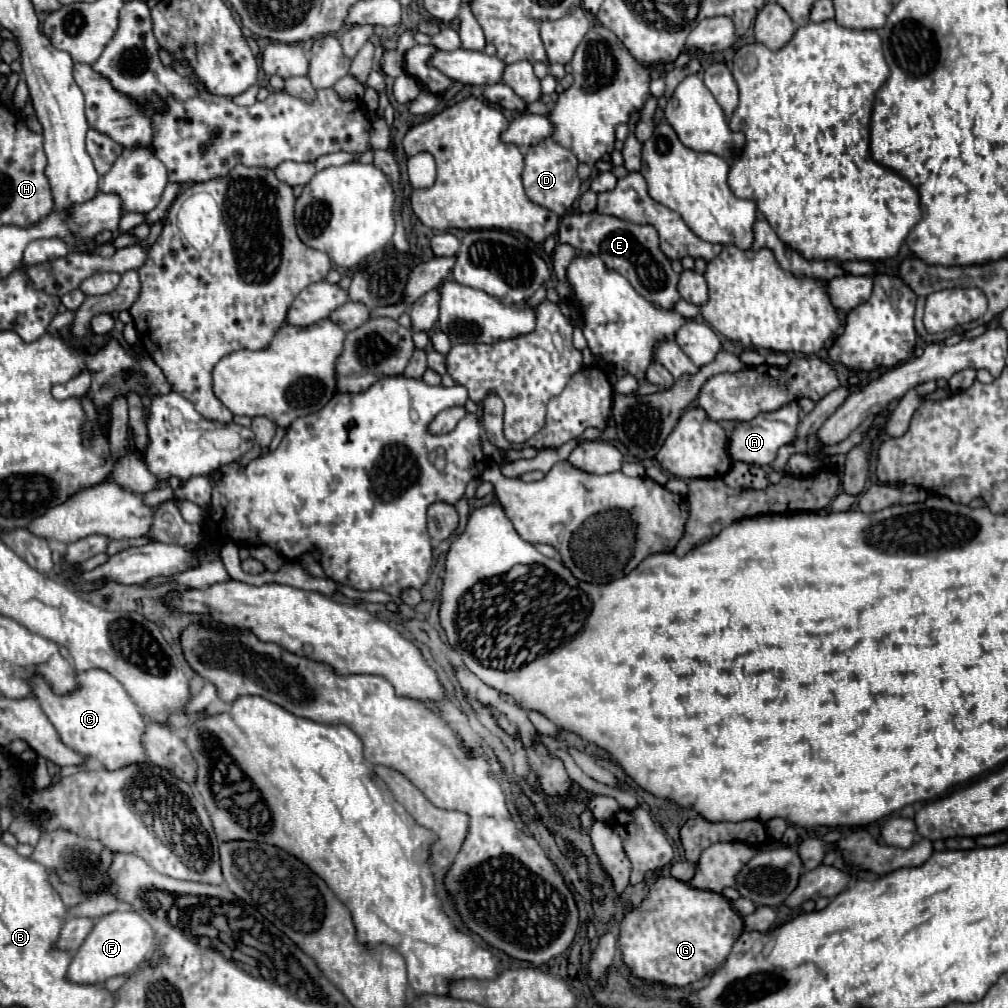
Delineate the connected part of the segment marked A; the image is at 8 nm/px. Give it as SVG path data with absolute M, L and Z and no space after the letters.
M791 401L791 403L783 405L777 411L759 413L751 421L735 423L733 431L727 435L727 449L729 449L731 459L747 463L747 465L769 465L775 459L777 449L795 439L797 423L799 423L799 405L797 405L797 401Z

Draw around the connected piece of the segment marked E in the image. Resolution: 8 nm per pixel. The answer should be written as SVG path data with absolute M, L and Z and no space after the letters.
M593 213L565 215L559 225L559 243L567 243L583 255L597 255L607 269L627 277L639 295L659 307L671 309L679 301L677 281L679 275L671 269L671 261L659 249L659 235L651 225L633 225L617 217Z

